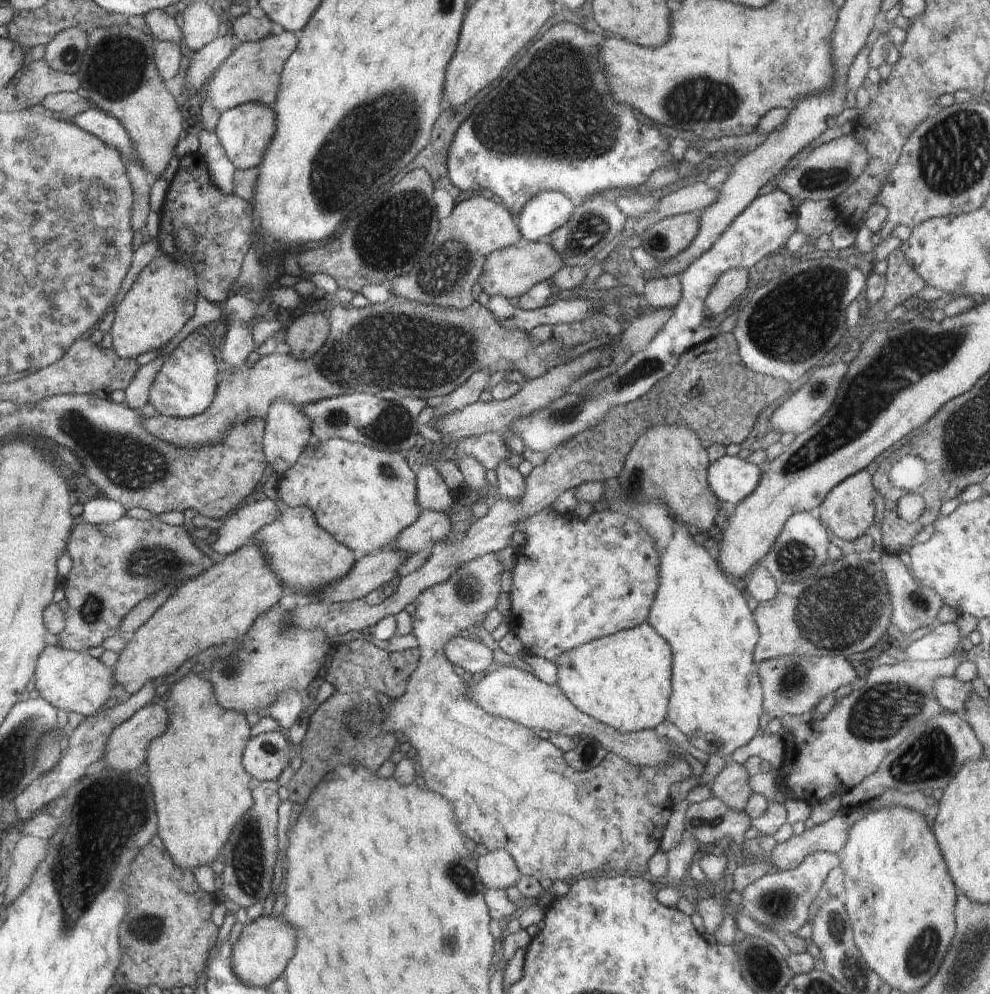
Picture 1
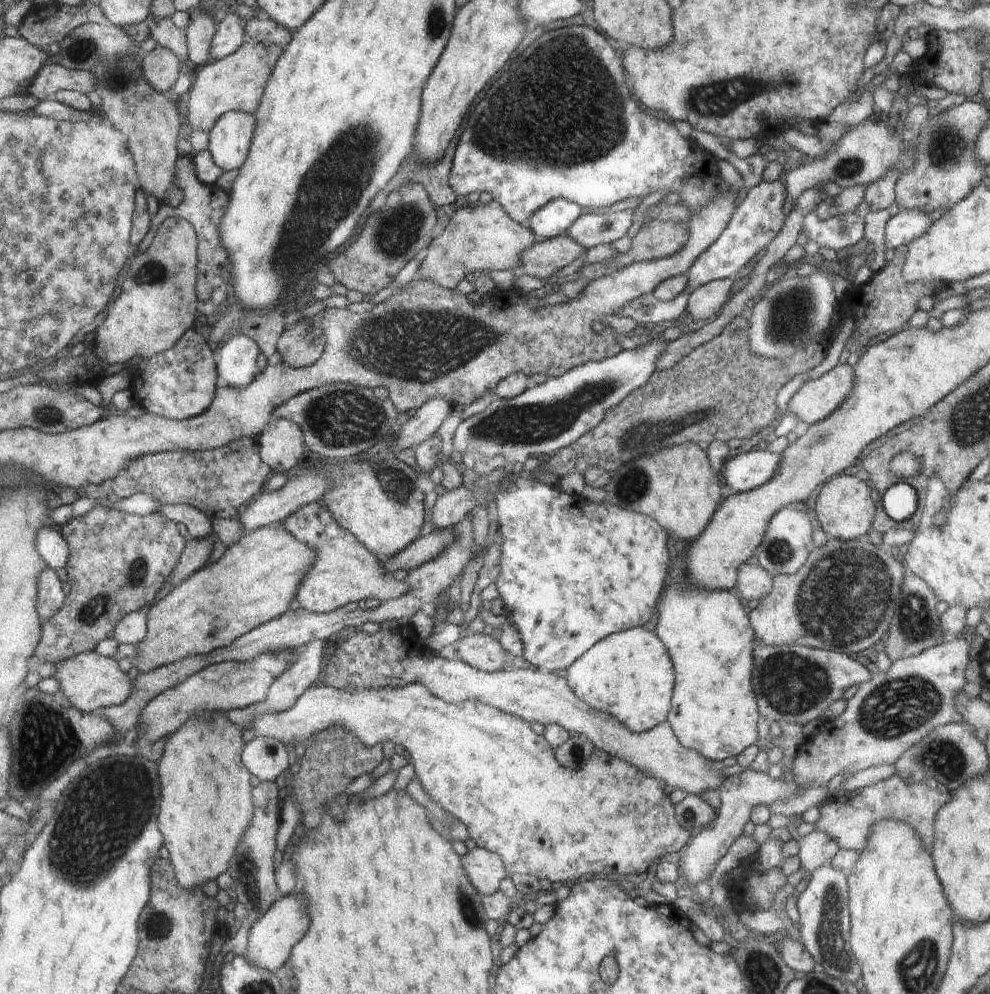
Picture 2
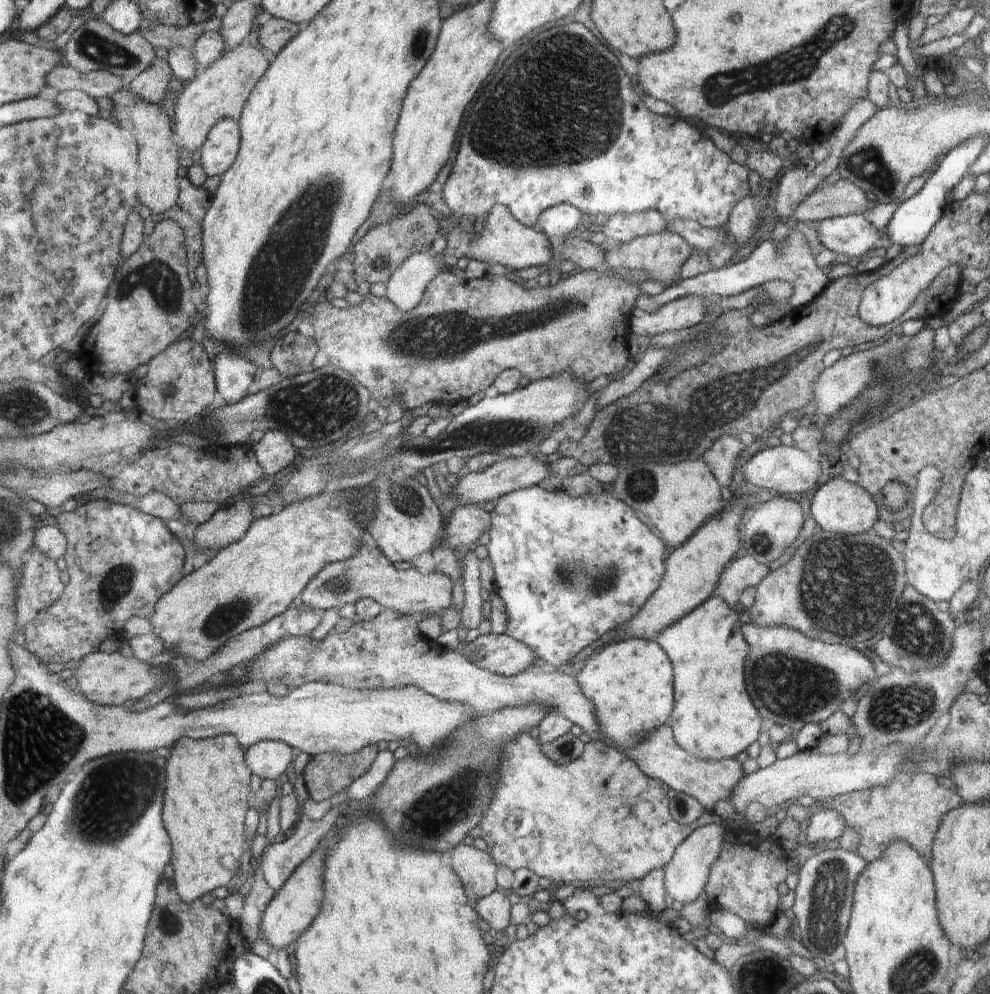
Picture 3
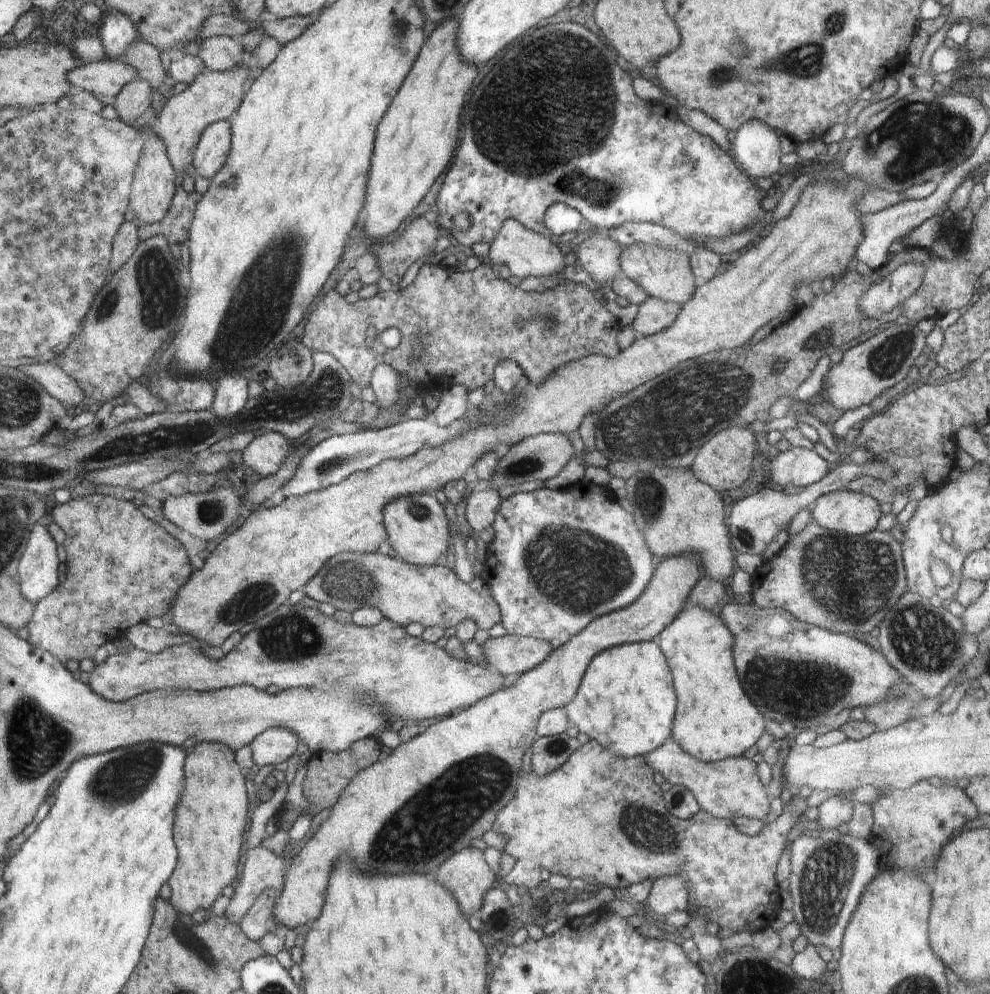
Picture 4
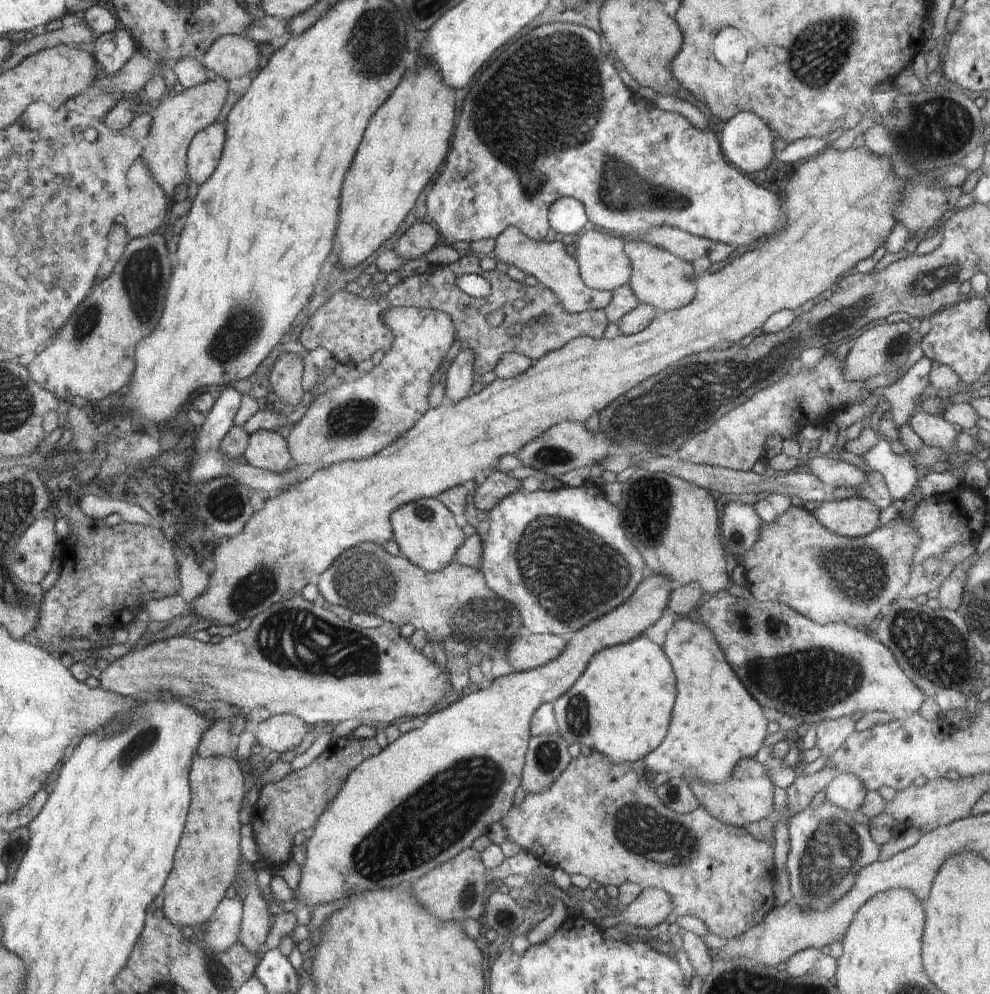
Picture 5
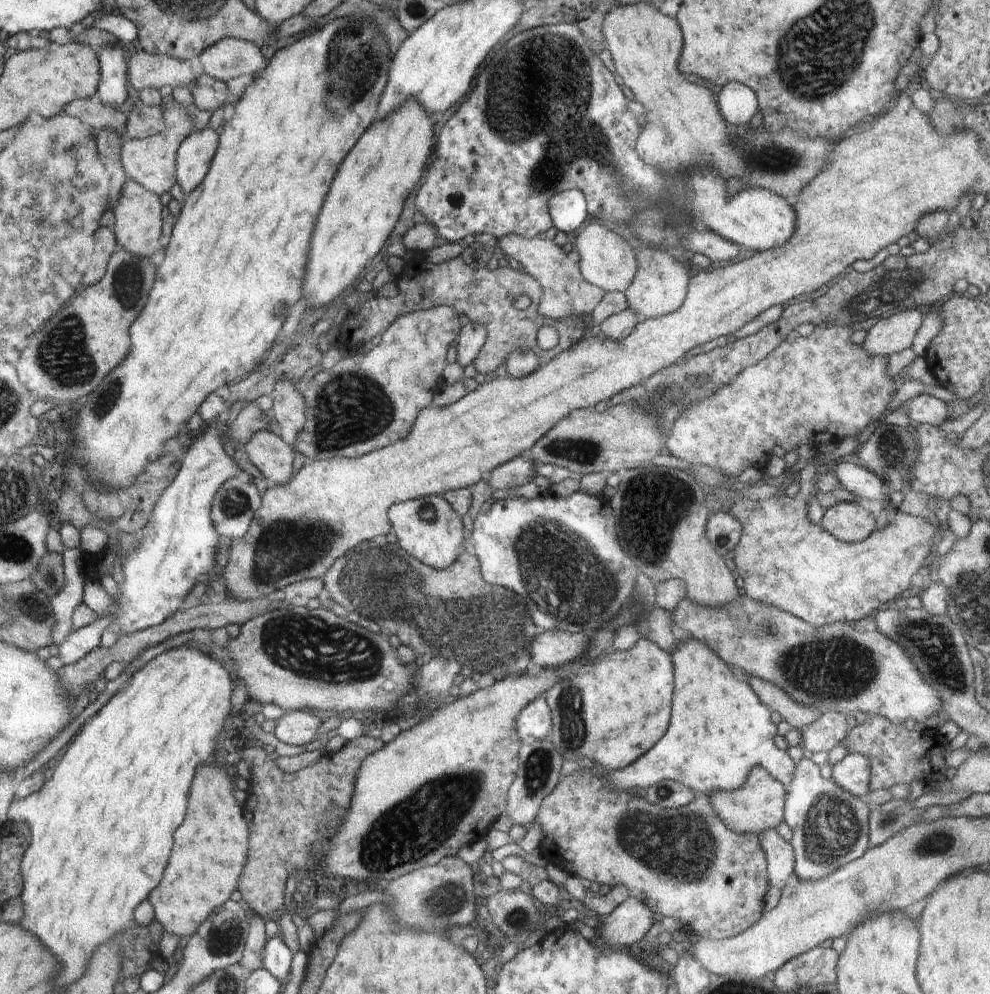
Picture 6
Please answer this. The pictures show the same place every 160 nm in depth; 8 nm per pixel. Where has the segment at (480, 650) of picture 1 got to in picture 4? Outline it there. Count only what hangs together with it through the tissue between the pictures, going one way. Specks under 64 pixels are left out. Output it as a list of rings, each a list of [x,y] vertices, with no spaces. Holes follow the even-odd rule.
[[[505,634],[491,636],[482,647],[487,664],[513,679],[537,667],[552,652],[551,646],[548,641],[534,637]]]

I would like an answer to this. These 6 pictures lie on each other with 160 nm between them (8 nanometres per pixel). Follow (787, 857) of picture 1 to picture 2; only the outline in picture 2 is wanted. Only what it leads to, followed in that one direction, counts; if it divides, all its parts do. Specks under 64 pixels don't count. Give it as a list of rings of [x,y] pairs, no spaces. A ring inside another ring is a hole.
[[[894,773],[869,787],[858,787],[838,796],[828,796],[820,805],[820,817],[815,828],[833,838],[840,849],[861,851],[870,834],[871,824],[884,819],[906,821],[919,834],[923,845],[930,850],[933,845],[936,813],[951,796],[950,792],[939,792],[938,789],[928,787],[925,782],[905,783]]]

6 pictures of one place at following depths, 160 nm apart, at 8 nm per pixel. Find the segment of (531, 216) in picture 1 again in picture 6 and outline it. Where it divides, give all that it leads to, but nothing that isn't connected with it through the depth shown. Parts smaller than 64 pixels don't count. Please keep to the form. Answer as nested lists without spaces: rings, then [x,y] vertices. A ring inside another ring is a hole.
[[[576,188],[554,194],[548,212],[553,226],[564,233],[574,232],[589,217],[584,194]]]

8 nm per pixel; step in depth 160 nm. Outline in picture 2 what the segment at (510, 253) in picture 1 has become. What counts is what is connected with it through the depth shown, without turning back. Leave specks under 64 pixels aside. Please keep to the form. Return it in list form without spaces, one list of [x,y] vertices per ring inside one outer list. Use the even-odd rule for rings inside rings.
[[[566,234],[536,241],[529,249],[521,252],[521,266],[517,273],[553,282],[554,274],[574,262],[582,250],[586,251]]]

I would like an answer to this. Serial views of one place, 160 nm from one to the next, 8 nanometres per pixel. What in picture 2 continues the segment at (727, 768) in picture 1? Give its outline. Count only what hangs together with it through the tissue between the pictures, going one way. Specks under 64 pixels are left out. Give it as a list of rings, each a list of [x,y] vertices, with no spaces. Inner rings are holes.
[[[745,768],[739,775],[725,777],[718,788],[721,805],[717,810],[716,819],[713,825],[704,828],[702,831],[693,834],[688,842],[690,845],[684,852],[684,858],[679,863],[680,874],[687,880],[686,894],[696,888],[700,881],[706,881],[713,866],[722,858],[734,841],[743,833],[746,823],[751,820],[753,806],[770,806],[775,800],[791,797],[796,791],[799,791],[799,785],[792,779],[790,786],[784,782],[784,777],[774,779],[768,772],[754,772],[750,768]]]

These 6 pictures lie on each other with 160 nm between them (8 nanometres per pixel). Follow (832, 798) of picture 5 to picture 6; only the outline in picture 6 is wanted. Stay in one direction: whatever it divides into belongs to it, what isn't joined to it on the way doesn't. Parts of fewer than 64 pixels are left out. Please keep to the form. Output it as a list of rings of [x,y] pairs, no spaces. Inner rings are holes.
[[[849,752],[832,768],[831,780],[861,799],[869,791],[870,776],[870,760],[866,754]]]

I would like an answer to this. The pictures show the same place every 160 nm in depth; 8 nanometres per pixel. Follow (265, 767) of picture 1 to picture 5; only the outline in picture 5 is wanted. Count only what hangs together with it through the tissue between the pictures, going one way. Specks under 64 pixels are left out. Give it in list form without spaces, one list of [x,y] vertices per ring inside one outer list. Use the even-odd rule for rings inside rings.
[[[271,715],[258,725],[254,734],[257,745],[264,750],[264,754],[282,754],[284,751],[294,750],[302,742],[306,724],[294,715]]]

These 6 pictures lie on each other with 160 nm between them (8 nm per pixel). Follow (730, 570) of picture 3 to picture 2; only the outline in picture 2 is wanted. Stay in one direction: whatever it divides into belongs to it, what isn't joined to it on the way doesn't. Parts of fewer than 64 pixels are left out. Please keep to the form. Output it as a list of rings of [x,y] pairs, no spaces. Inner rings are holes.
[[[748,561],[740,565],[739,579],[735,591],[746,600],[760,600],[773,587],[773,577],[760,565]]]

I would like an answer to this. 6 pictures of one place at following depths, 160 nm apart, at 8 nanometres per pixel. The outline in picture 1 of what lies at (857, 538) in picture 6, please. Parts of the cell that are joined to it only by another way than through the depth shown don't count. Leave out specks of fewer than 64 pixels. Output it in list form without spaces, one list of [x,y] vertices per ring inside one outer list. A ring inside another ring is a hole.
[[[866,469],[849,476],[826,495],[826,498],[819,506],[818,518],[836,536],[854,542],[858,537],[868,532],[868,528],[874,523],[874,490],[873,476]]]

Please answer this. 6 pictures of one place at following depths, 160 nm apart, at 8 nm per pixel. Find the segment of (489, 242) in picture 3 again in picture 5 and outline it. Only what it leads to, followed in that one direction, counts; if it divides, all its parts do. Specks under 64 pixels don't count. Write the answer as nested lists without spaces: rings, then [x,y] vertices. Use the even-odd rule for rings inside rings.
[[[508,226],[495,238],[494,252],[498,260],[516,266],[526,275],[534,276],[538,284],[550,289],[560,300],[568,313],[582,313],[589,310],[605,309],[612,300],[613,291],[598,291],[586,286],[579,273],[578,263],[568,255],[562,241],[535,241],[521,233],[515,226]]]

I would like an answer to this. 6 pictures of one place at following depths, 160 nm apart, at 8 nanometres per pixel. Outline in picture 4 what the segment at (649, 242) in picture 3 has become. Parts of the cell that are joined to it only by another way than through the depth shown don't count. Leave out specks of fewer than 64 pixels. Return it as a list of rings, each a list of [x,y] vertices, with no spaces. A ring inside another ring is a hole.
[[[636,243],[622,248],[619,261],[621,271],[630,278],[630,280],[640,285],[650,297],[656,297],[657,299],[673,302],[682,306],[683,302],[694,294],[696,284],[693,258],[684,251]]]

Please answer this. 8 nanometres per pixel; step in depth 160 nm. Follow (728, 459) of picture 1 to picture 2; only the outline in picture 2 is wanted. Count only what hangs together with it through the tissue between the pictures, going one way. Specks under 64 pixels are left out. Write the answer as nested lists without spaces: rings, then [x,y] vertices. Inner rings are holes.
[[[766,450],[738,454],[721,468],[722,478],[733,494],[751,491],[766,484],[774,476],[781,456]]]

